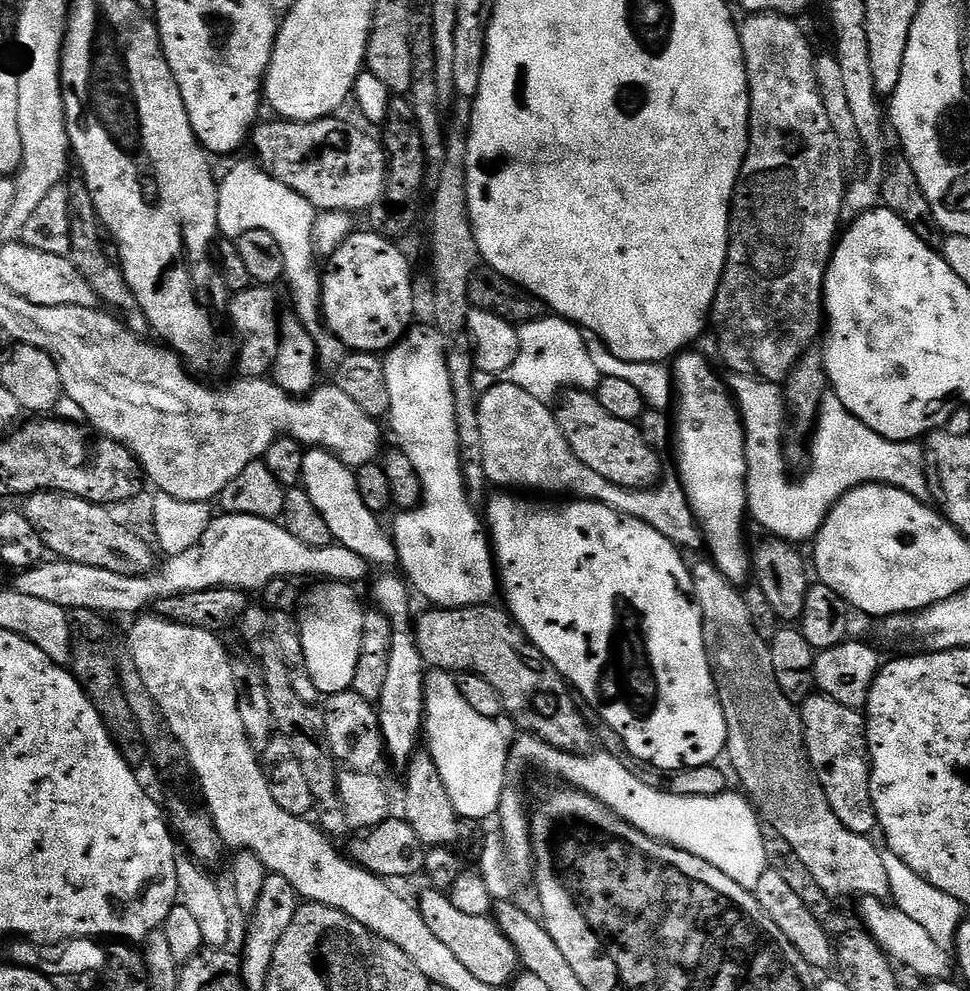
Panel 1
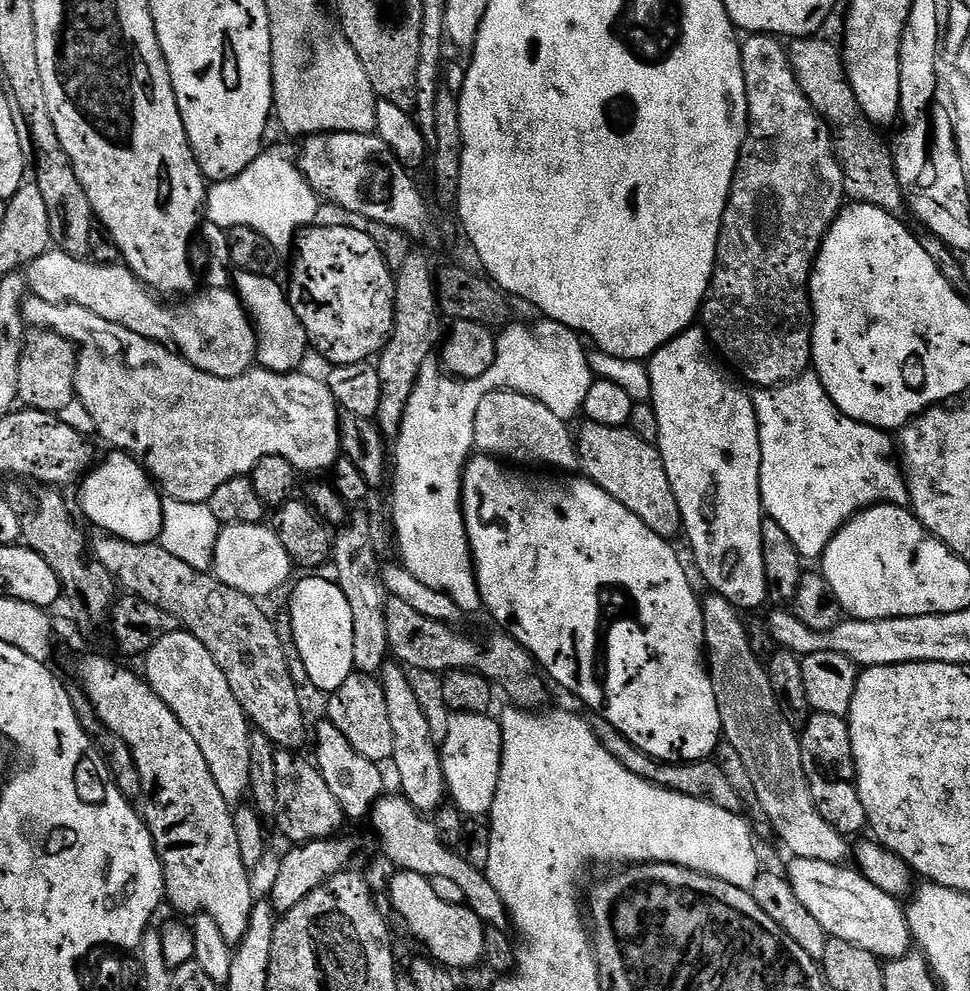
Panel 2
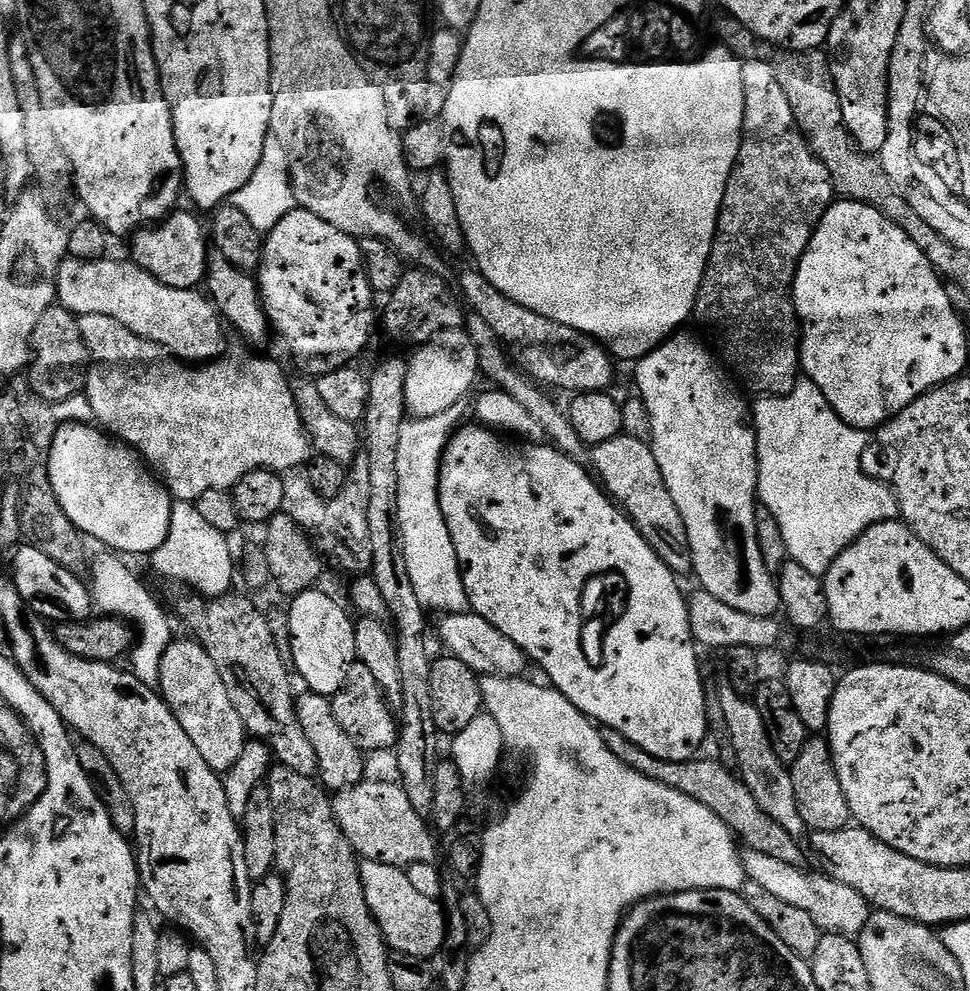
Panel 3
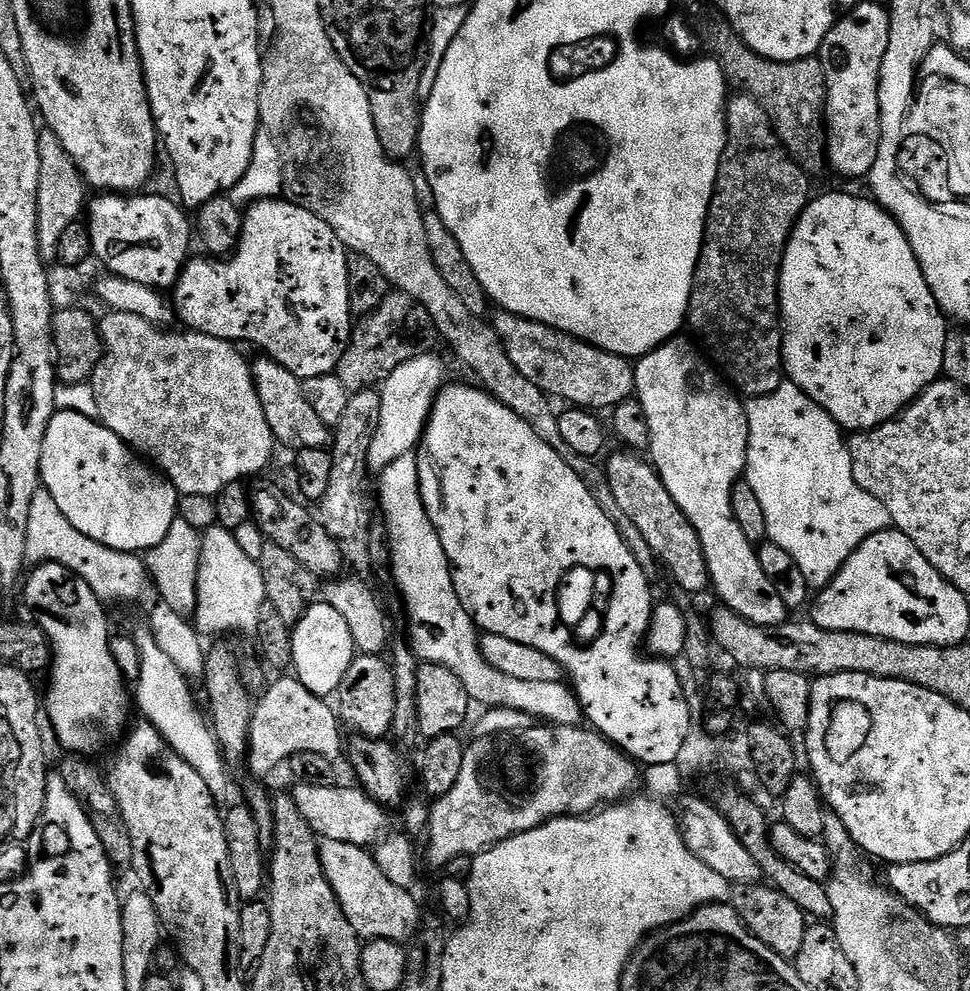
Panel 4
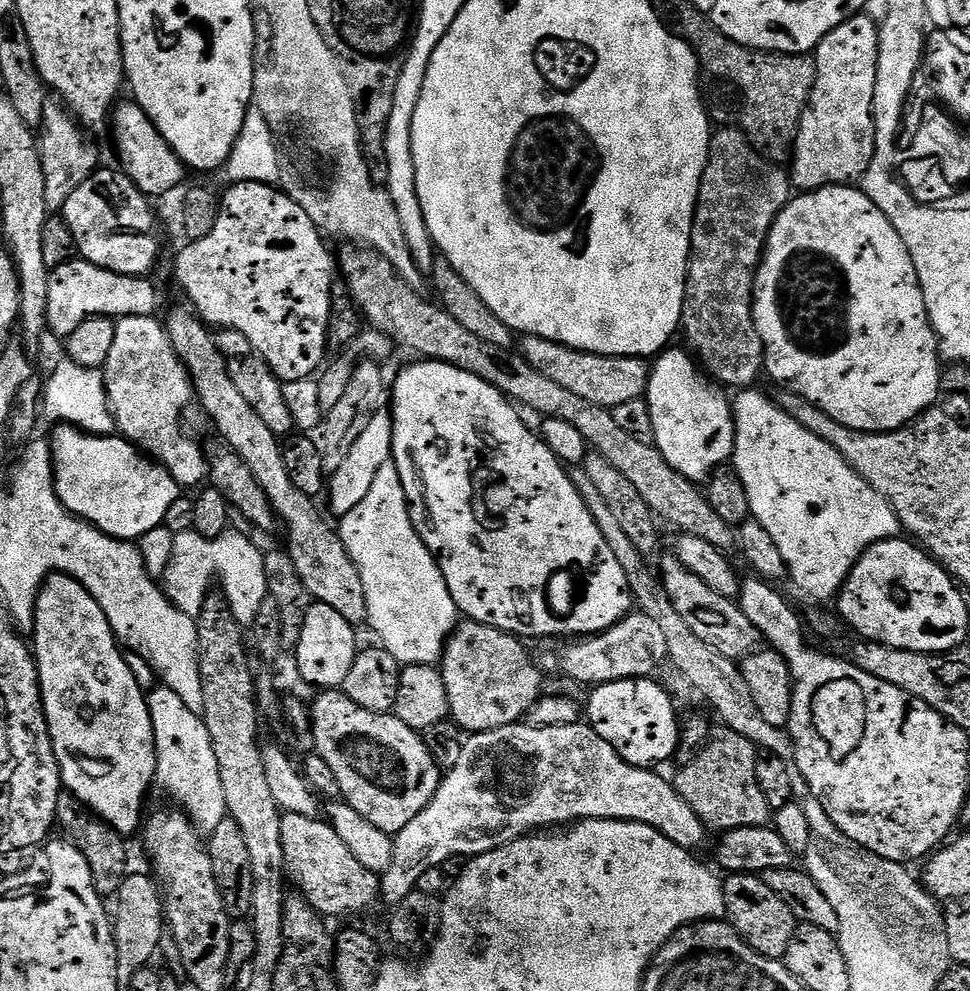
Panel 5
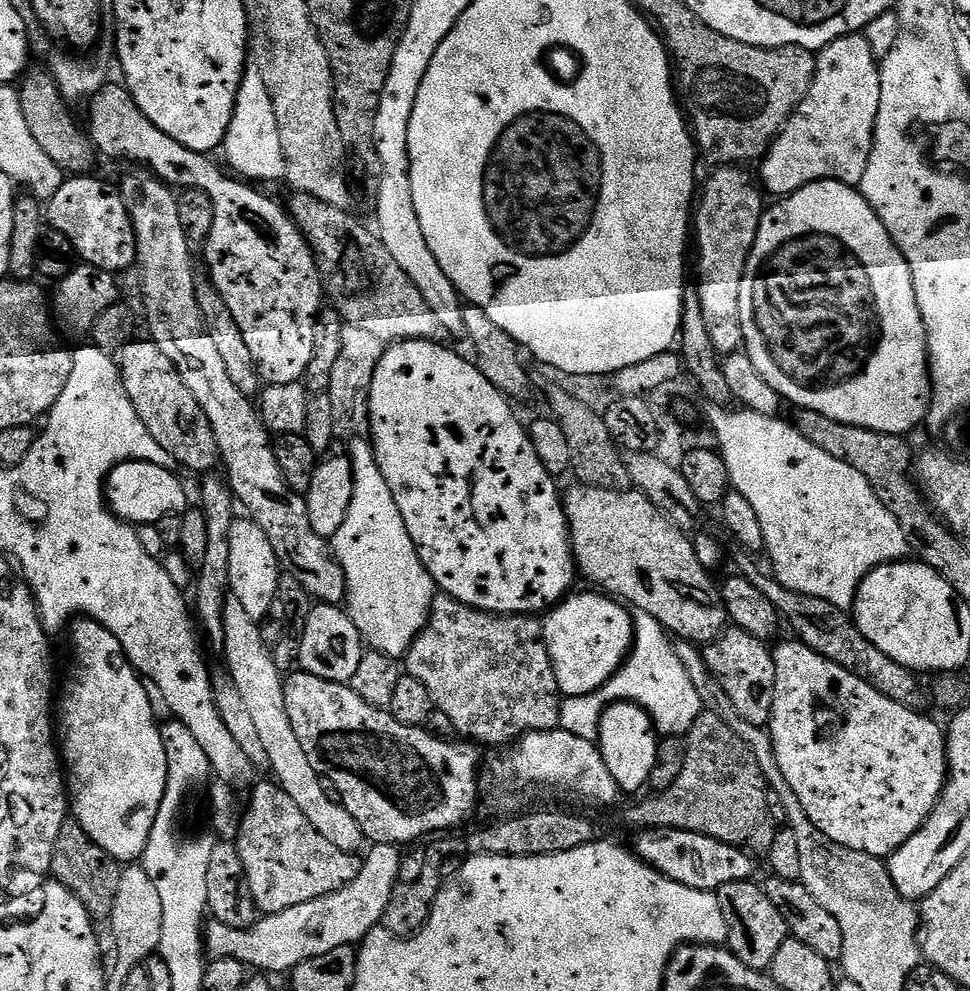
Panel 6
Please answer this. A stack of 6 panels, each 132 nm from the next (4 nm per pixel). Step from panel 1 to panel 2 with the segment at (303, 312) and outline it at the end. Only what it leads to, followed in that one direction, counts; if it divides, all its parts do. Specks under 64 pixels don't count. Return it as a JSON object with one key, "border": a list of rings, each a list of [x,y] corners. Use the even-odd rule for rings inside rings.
{"border":[[[270,148],[261,151],[260,156],[242,170],[242,174],[213,183],[207,189],[206,220],[225,230],[254,230],[262,234],[262,238],[266,238],[277,252],[284,254],[287,248],[289,251],[295,245],[297,236],[304,229],[317,223],[321,201],[300,173],[299,163],[293,157],[291,160],[282,149]]]}

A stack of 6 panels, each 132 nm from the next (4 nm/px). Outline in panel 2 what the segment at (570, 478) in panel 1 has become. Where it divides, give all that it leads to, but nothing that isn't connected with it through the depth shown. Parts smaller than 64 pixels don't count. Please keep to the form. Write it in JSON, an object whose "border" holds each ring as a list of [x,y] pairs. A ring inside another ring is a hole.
{"border":[[[491,392],[490,394],[486,394],[486,398],[482,398],[482,406],[478,406],[478,414],[474,418],[474,438],[476,439],[475,447],[479,449],[483,455],[490,456],[493,458],[499,458],[504,462],[512,462],[508,460],[517,460],[517,465],[520,466],[528,466],[524,464],[541,464],[541,469],[544,470],[556,470],[552,468],[561,468],[561,473],[568,474],[573,470],[580,468],[580,454],[578,451],[577,441],[574,439],[574,432],[571,432],[569,425],[562,418],[557,418],[556,415],[552,413],[550,410],[546,410],[546,406],[542,406],[542,402],[538,402],[534,398],[530,398],[529,396],[523,396],[522,394],[518,394],[517,392]]]}

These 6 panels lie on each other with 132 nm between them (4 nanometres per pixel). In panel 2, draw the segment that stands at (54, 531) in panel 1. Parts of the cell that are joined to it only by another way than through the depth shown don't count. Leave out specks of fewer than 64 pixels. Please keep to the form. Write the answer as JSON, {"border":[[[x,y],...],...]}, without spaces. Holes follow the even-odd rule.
{"border":[[[107,534],[97,537],[91,541],[91,555],[110,570],[117,585],[125,593],[166,610],[166,614],[174,614],[181,629],[210,650],[210,658],[226,674],[226,682],[230,682],[230,690],[234,690],[234,698],[238,698],[251,727],[266,734],[277,749],[300,750],[310,732],[304,729],[296,680],[288,669],[290,657],[284,653],[273,617],[268,617],[253,597],[226,586],[215,575],[186,566],[182,558],[174,558],[159,542],[135,544]]]}

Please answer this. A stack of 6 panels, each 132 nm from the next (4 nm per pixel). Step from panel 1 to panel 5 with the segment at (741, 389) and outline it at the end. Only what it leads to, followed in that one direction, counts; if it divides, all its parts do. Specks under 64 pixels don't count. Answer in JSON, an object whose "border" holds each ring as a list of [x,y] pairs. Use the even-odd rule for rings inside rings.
{"border":[[[737,391],[735,393],[736,400],[734,396],[734,399],[731,401],[732,417],[736,427],[736,441],[734,442],[731,463],[734,465],[736,475],[740,477],[742,486],[746,486],[746,498],[750,498],[750,510],[752,511],[751,519],[757,520],[762,526],[766,526],[770,538],[774,538],[774,543],[778,546],[782,558],[786,558],[788,574],[793,585],[796,583],[806,595],[813,596],[816,599],[813,601],[824,602],[820,600],[828,600],[831,596],[833,599],[840,589],[843,588],[844,583],[848,581],[848,575],[852,573],[856,563],[864,557],[864,552],[867,548],[883,540],[895,540],[901,535],[900,520],[893,514],[887,500],[879,499],[878,493],[856,471],[849,469],[847,462],[842,458],[842,454],[838,454],[838,450],[834,450],[832,444],[828,443],[827,440],[817,438],[815,434],[810,434],[810,430],[805,430],[802,426],[798,426],[792,416],[786,415],[776,405],[776,401],[771,395],[762,396],[756,391]]]}

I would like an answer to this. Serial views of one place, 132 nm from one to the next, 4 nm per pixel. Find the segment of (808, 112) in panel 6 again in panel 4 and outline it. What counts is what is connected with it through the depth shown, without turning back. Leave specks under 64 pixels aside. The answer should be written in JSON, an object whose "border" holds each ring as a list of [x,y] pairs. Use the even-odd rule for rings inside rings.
{"border":[[[857,3],[850,12],[837,19],[836,24],[826,34],[818,53],[818,59],[824,67],[826,82],[826,102],[824,103],[824,122],[826,125],[826,160],[840,176],[864,176],[871,173],[878,158],[880,145],[880,71],[890,46],[889,9],[880,4]]]}

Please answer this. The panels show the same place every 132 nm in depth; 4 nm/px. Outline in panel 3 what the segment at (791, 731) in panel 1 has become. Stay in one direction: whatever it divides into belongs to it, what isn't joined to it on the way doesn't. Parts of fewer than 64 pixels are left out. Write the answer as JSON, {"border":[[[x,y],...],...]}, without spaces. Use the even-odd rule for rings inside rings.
{"border":[[[727,686],[720,692],[720,712],[724,715],[724,724],[728,727],[728,736],[732,739],[732,752],[736,755],[735,767],[744,785],[758,798],[758,806],[782,826],[790,835],[797,838],[805,835],[806,829],[802,814],[798,814],[798,802],[794,798],[794,782],[789,765],[778,758],[772,748],[772,739],[768,733],[766,722],[758,710],[758,706],[747,695],[741,694],[735,687]]]}

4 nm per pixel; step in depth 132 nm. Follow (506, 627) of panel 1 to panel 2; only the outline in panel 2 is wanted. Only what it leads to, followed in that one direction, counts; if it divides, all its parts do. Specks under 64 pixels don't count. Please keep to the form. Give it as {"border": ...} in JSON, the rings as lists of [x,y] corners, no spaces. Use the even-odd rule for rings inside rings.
{"border":[[[388,596],[387,602],[388,609],[384,611],[384,617],[388,650],[405,669],[418,667],[439,674],[476,672],[485,676],[499,691],[501,688],[517,708],[540,710],[547,705],[544,703],[548,700],[548,688],[544,685],[545,677],[540,665],[512,636],[499,634],[500,636],[492,636],[489,640],[475,640],[474,637],[459,632],[459,627],[434,622],[434,618],[418,614],[418,610],[402,602],[402,598]]]}

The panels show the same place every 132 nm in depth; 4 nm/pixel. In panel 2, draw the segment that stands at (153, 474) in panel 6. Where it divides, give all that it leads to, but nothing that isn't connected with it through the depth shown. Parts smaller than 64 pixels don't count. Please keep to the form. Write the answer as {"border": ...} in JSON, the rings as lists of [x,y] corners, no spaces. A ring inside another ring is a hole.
{"border":[[[109,451],[104,461],[101,459],[80,481],[80,508],[84,516],[100,528],[101,533],[117,536],[126,542],[135,544],[154,544],[160,539],[162,530],[162,492],[151,476],[144,470],[144,465],[127,452]]]}

